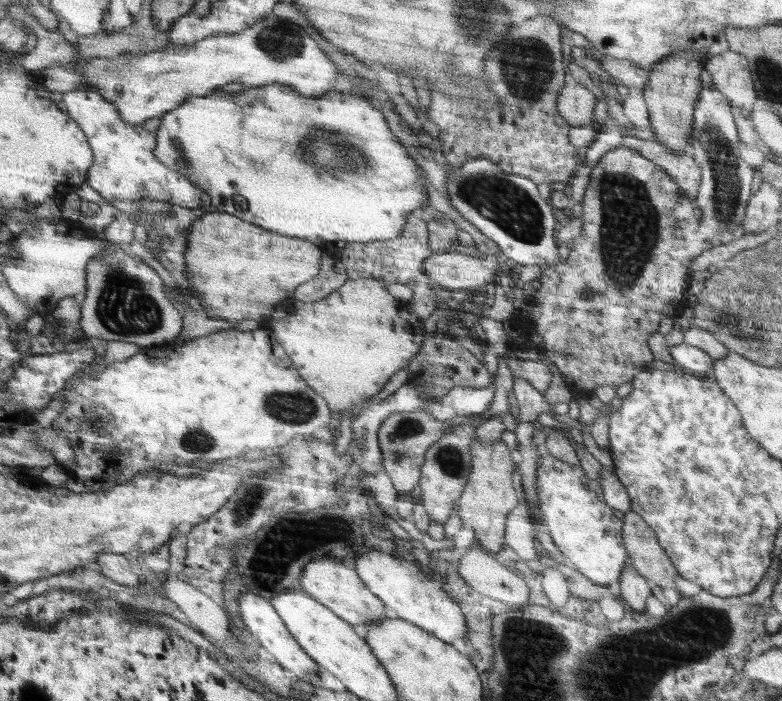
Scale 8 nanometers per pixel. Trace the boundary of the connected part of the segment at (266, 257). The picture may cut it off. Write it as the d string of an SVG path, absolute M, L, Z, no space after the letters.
M208 212L196 220L194 228L187 233L186 264L192 272L192 284L202 292L204 302L218 314L214 318L230 318L230 320L258 320L270 316L274 312L274 304L288 298L300 284L312 280L320 272L320 258L324 252L310 240L304 238L288 238L244 220L238 220L234 214L228 212Z

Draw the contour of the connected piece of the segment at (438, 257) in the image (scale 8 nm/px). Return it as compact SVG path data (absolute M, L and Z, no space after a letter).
M435 253L424 262L424 273L445 290L482 288L497 278L501 269L515 269L503 254Z

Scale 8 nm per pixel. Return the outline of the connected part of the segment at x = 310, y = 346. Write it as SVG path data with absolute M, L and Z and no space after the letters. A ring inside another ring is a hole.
M378 278L348 279L340 290L322 300L306 304L306 328L302 302L290 306L288 314L272 324L272 328L276 330L276 338L280 338L280 346L288 350L287 355L295 363L296 370L301 376L308 378L308 382L312 382L316 390L320 390L332 412L350 411L356 404L378 394L398 370L407 366L408 360L415 356L425 341L422 317L410 311L408 302L400 301L388 293L386 285L386 281ZM382 328L394 330L394 334L382 334Z

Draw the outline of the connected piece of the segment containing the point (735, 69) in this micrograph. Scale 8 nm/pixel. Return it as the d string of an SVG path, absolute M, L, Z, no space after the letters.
M729 50L710 58L704 66L712 75L713 86L728 98L731 107L750 114L757 96L744 55Z

